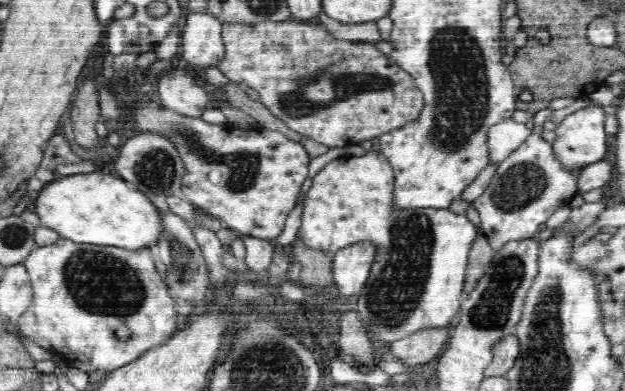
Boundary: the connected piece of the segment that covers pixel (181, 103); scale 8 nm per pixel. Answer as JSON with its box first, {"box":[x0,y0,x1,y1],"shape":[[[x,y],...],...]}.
{"box":[158,70,207,117],"shape":[[[173,70],[158,80],[161,105],[191,117],[200,117],[207,106],[207,92],[197,86],[195,76],[185,70]]]}

